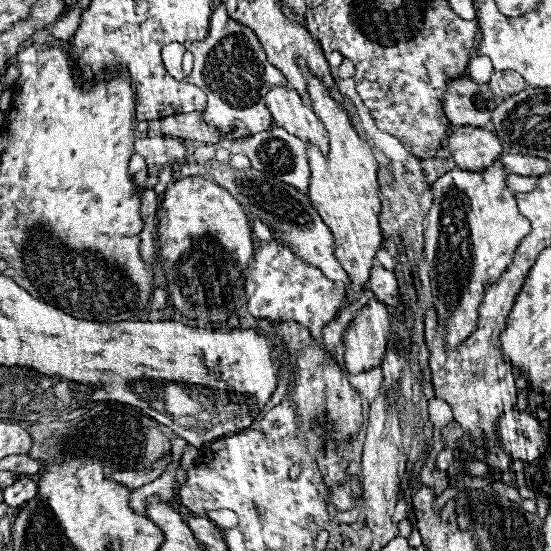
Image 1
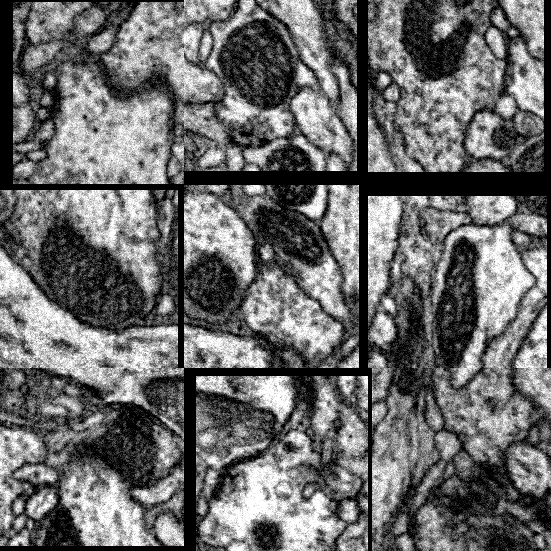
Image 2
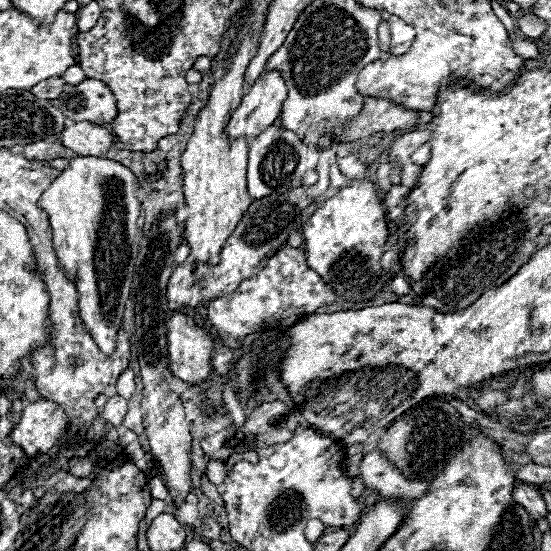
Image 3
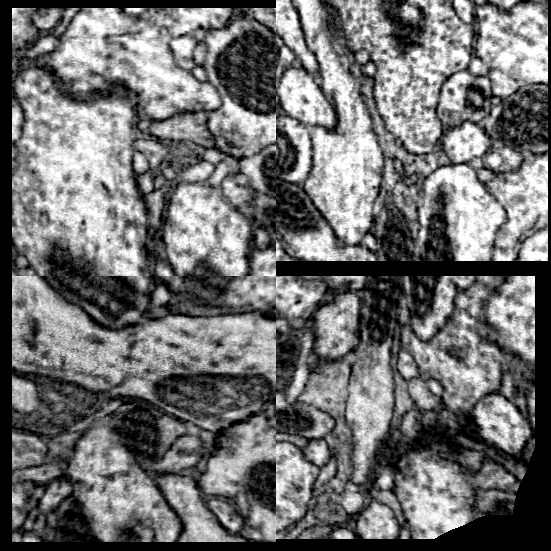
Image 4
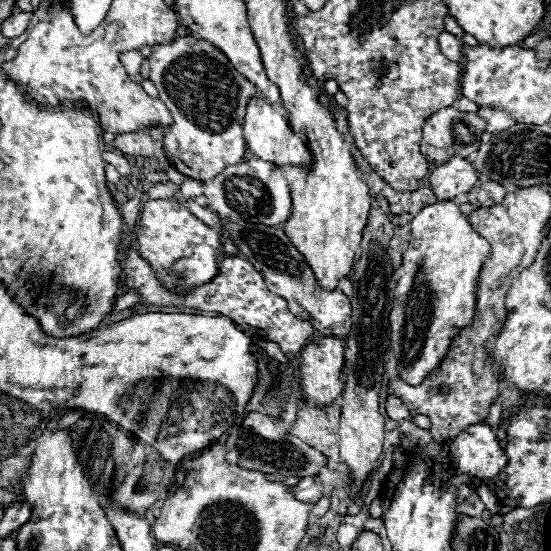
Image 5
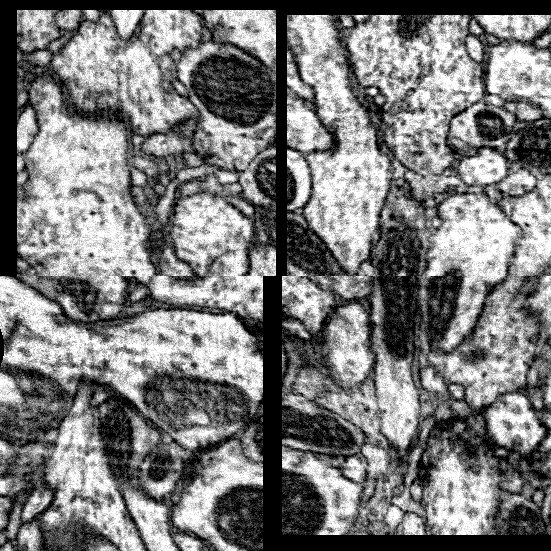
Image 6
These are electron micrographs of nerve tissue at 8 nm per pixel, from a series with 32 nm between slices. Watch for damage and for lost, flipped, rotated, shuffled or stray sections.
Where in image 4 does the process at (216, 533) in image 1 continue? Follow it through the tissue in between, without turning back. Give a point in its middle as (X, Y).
(229, 517)

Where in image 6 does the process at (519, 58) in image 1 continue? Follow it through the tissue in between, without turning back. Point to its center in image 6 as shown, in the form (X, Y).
(518, 74)

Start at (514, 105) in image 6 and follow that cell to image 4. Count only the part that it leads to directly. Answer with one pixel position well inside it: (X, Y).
(504, 86)

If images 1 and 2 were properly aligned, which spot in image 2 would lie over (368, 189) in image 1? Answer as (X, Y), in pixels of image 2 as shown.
(386, 236)

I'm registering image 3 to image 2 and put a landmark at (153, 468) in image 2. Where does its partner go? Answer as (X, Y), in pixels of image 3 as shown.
(406, 462)

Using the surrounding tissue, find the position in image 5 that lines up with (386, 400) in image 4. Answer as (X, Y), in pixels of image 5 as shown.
(377, 440)

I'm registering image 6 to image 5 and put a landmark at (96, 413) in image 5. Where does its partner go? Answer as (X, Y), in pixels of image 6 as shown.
(119, 397)

